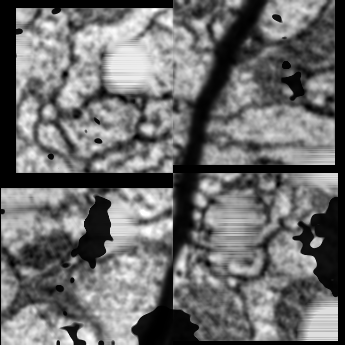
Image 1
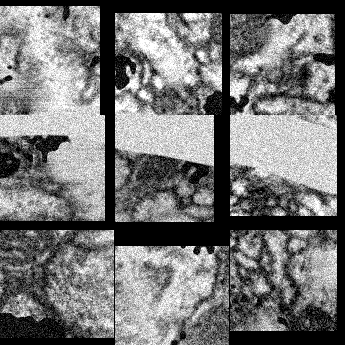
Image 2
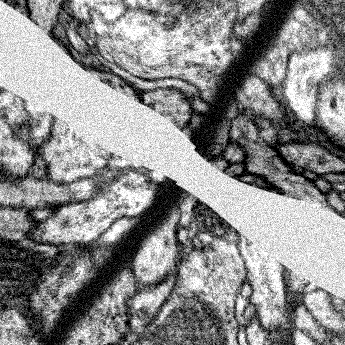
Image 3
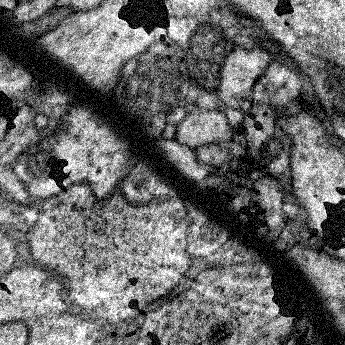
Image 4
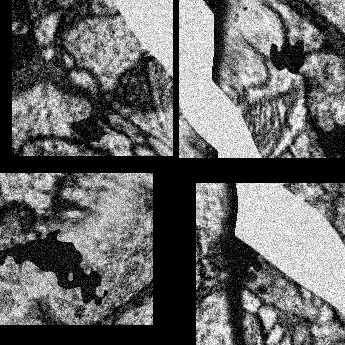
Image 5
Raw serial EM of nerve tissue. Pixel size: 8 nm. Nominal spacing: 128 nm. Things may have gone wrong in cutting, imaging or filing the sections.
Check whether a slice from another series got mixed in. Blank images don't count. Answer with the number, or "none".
none

